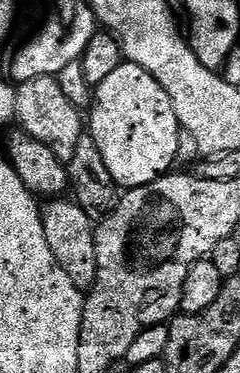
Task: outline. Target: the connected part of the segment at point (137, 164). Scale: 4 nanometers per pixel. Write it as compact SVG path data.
M122 63L118 71L112 72L107 79L102 79L102 83L94 89L90 116L90 136L94 143L98 143L98 151L102 151L102 160L106 162L110 175L114 175L121 190L137 189L146 183L154 183L154 179L164 176L177 164L181 126L175 115L174 103L159 85L158 79L154 79L154 75L147 73L142 67Z

